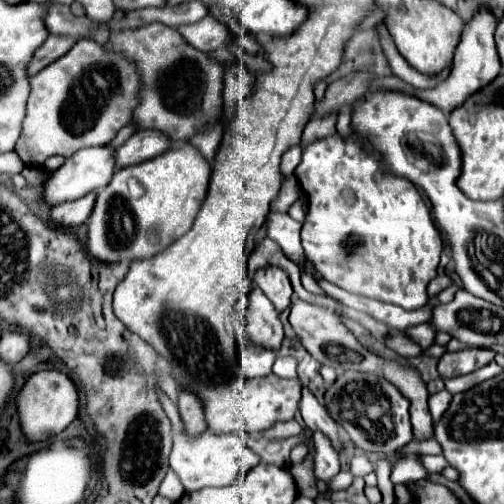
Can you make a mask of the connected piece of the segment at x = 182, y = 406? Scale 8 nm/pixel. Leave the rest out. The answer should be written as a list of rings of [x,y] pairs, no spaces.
[[[184,389],[178,395],[178,413],[182,417],[182,423],[184,423],[184,429],[188,435],[196,437],[206,431],[202,405],[196,401],[196,397],[192,397],[192,393],[188,393]]]

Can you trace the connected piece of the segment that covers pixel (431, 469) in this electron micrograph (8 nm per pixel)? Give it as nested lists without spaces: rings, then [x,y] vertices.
[[[420,455],[420,459],[422,459],[420,463],[428,473],[440,473],[448,465],[442,455]]]

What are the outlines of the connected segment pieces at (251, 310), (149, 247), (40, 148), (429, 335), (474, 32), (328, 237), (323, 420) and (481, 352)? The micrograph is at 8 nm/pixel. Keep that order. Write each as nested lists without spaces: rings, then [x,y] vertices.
[[[252,285],[250,293],[238,299],[236,309],[244,317],[244,329],[250,341],[266,349],[280,349],[280,343],[284,339],[282,323],[278,319],[274,305],[256,285]]]
[[[180,143],[180,147],[172,147],[166,153],[148,159],[140,165],[118,169],[112,175],[112,181],[102,191],[98,191],[94,209],[86,221],[88,255],[102,263],[122,263],[122,261],[132,263],[158,255],[192,227],[192,221],[206,197],[208,181],[210,181],[210,165],[190,143]]]
[[[80,39],[66,55],[30,77],[30,87],[26,117],[14,151],[24,165],[34,167],[52,155],[70,157],[82,147],[106,145],[130,121],[140,79],[130,61],[106,53],[90,39]]]
[[[426,323],[406,327],[404,333],[406,333],[408,339],[416,341],[418,345],[422,345],[422,349],[428,349],[432,345],[432,341],[434,341],[434,329],[430,325],[426,325]]]
[[[480,5],[476,9],[474,17],[462,29],[462,39],[460,39],[460,43],[454,51],[454,69],[448,75],[448,79],[442,81],[438,87],[434,87],[434,89],[416,89],[410,83],[392,75],[385,78],[374,77],[369,85],[369,93],[381,89],[410,93],[410,95],[414,95],[414,97],[418,97],[426,103],[436,105],[444,113],[450,113],[452,109],[456,109],[456,105],[460,105],[460,101],[464,101],[464,97],[468,97],[468,93],[476,93],[476,89],[482,89],[484,85],[488,85],[488,81],[492,81],[500,73],[500,59],[498,59],[496,45],[494,45],[494,31],[496,31],[496,25],[498,25],[496,21],[498,19],[488,5]]]
[[[354,131],[348,137],[342,137],[342,135],[334,133],[334,135],[326,137],[326,139],[320,139],[320,141],[314,141],[310,145],[302,147],[302,161],[296,167],[294,175],[296,175],[302,191],[308,197],[308,213],[306,213],[306,219],[304,219],[304,225],[302,225],[302,247],[306,251],[306,257],[320,269],[324,279],[338,285],[338,287],[342,287],[342,289],[346,289],[346,291],[350,291],[350,293],[364,295],[364,297],[370,297],[370,299],[378,299],[378,301],[384,301],[384,303],[392,303],[392,305],[398,305],[402,309],[420,309],[420,307],[424,307],[426,301],[428,301],[426,285],[428,285],[430,279],[436,277],[436,267],[438,267],[440,253],[442,253],[442,241],[440,241],[438,229],[434,227],[430,211],[424,205],[424,201],[422,201],[420,193],[416,191],[416,187],[408,179],[394,175],[388,169],[388,165],[382,161],[380,153],[374,151],[368,145],[368,141],[364,141],[364,137],[356,137]]]
[[[302,385],[300,393],[302,393],[302,397],[300,397],[300,413],[302,413],[302,419],[304,419],[306,427],[312,429],[312,431],[326,433],[330,437],[330,441],[334,443],[336,451],[340,451],[342,435],[340,435],[340,427],[336,425],[336,421],[332,421],[326,407],[322,407],[318,403],[318,399],[312,395],[312,391],[306,385]]]
[[[462,349],[462,351],[454,351],[454,353],[444,353],[440,357],[438,371],[440,371],[442,379],[466,375],[466,373],[472,373],[472,371],[488,365],[494,357],[496,357],[496,353],[492,349]]]

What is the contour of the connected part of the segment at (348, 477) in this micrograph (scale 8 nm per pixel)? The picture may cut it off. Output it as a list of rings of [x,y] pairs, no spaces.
[[[340,471],[340,473],[330,481],[330,487],[332,487],[332,489],[346,489],[346,487],[352,485],[352,481],[354,481],[354,475],[352,475],[350,471]]]

